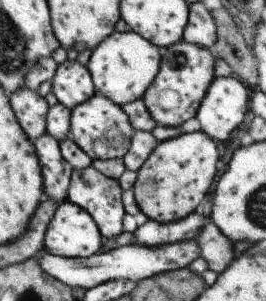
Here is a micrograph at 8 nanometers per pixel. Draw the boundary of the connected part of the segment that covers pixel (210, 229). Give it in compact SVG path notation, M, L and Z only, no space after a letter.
M211 221L202 226L195 241L200 246L200 256L207 261L209 270L218 274L226 270L226 266L235 258L234 243L230 242L230 238L226 238Z

